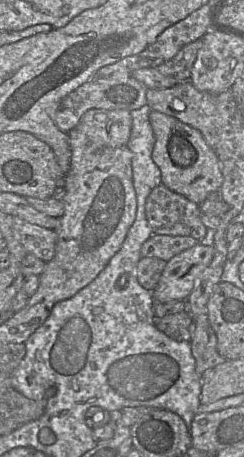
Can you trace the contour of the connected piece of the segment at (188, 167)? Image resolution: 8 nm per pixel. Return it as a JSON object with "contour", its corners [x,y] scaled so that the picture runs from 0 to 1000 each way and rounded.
{"contour":[[[615,241],[611,265],[635,298],[619,346],[660,379],[660,403],[820,449],[914,400],[902,352],[820,287],[730,260]]]}

